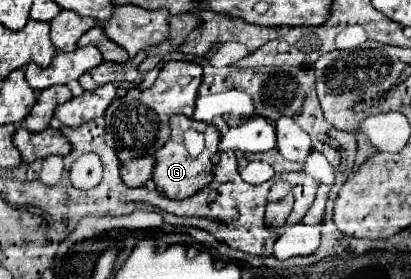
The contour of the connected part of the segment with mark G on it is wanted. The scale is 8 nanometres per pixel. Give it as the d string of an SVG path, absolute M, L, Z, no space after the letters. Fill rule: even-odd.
M172 116L170 118L170 126L172 126L172 136L170 140L156 152L156 168L154 168L154 182L156 186L164 192L164 196L172 198L172 200L184 200L194 196L200 188L208 186L214 178L212 170L214 170L214 162L212 156L218 152L218 142L220 142L220 132L216 126L196 121L186 116ZM194 129L203 135L206 132L206 143L204 152L198 158L192 158L186 148L184 148L184 132Z

